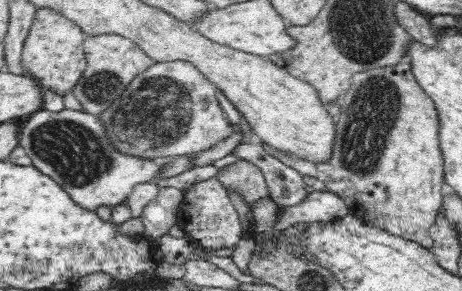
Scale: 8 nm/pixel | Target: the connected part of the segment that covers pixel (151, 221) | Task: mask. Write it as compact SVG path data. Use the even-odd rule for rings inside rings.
M160 187L153 201L150 201L142 211L142 237L154 241L167 234L168 229L179 223L180 207L184 201L183 191L171 187Z

